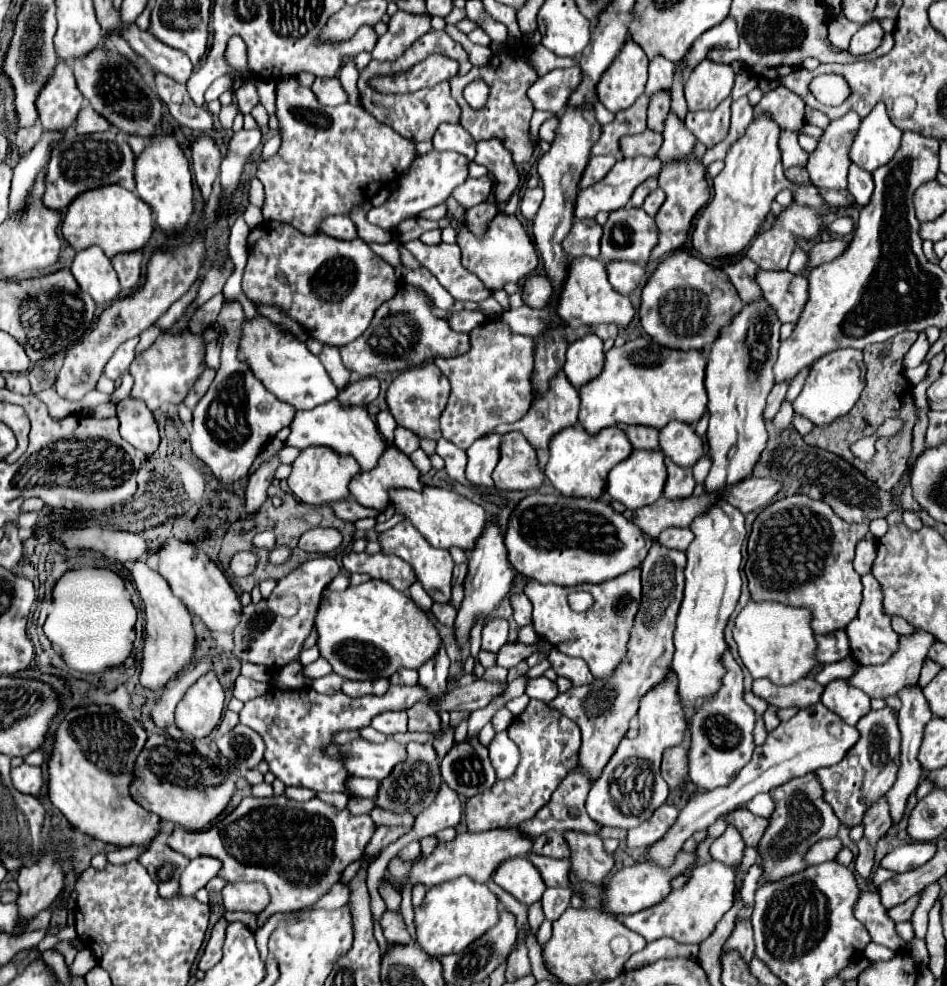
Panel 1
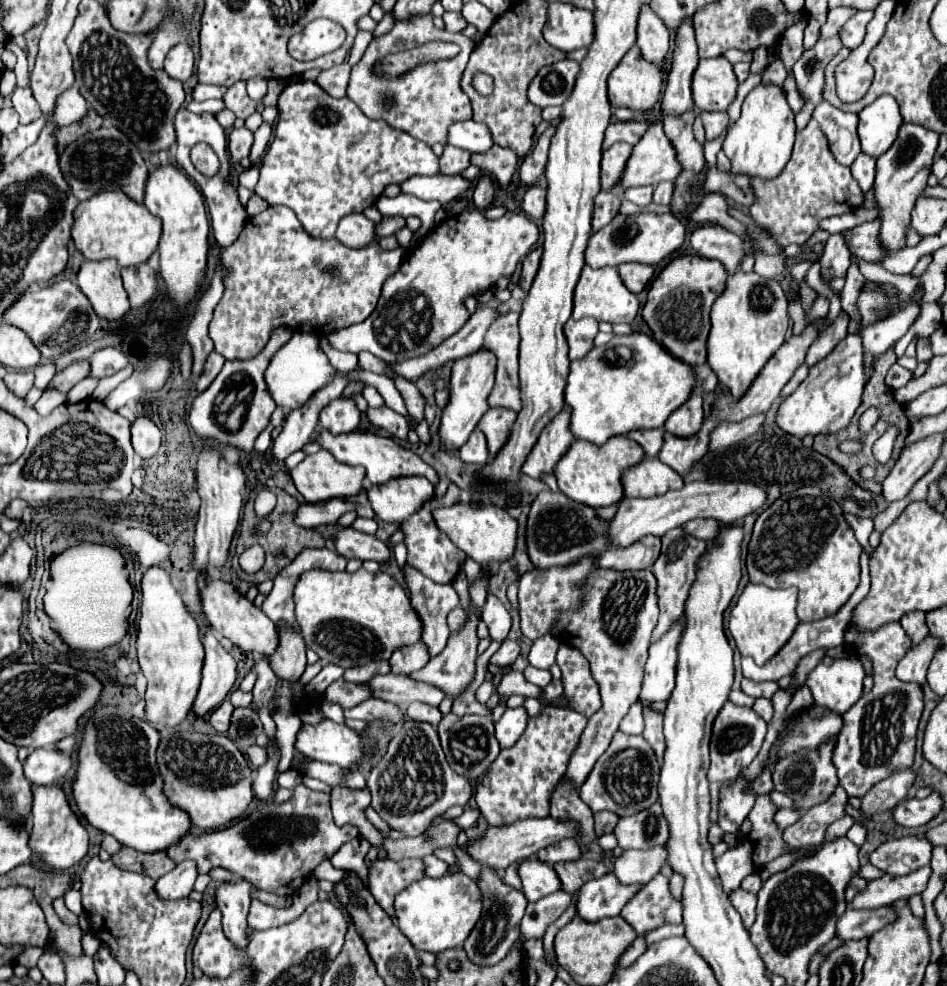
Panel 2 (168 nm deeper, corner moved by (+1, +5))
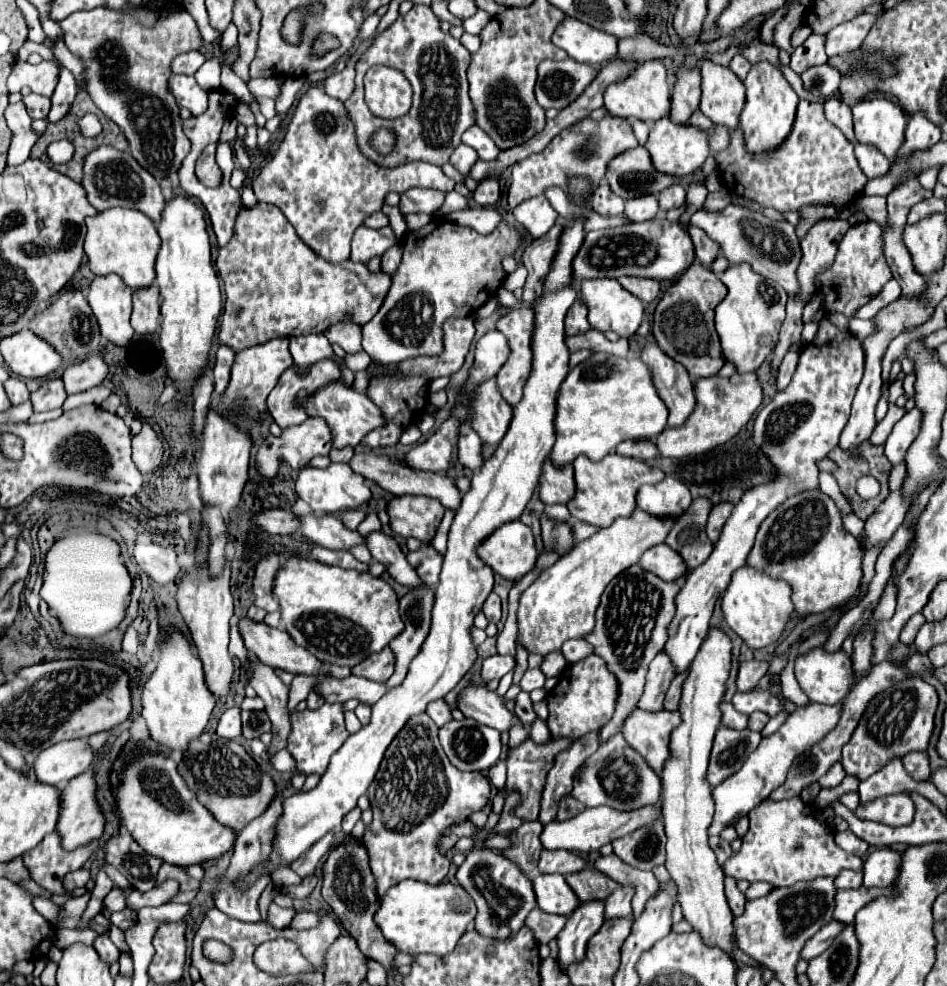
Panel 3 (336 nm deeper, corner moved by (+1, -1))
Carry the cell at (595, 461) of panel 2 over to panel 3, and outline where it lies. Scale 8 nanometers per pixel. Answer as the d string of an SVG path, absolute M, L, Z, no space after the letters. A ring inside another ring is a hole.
M610 453L604 461L588 461L586 457L578 457L574 461L574 477L576 477L576 495L568 503L572 517L590 523L598 529L612 525L616 517L630 517L636 509L636 493L642 485L656 485L666 475L656 467L650 467L642 461L620 457L618 453Z

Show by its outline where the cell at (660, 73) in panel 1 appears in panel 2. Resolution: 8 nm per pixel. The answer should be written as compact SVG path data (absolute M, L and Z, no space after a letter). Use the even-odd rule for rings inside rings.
M648 5L642 7L638 17L638 41L636 45L642 51L642 57L660 65L670 47L670 33L664 23L652 13Z

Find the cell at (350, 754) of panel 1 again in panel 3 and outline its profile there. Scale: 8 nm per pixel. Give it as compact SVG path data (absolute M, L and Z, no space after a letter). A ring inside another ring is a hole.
M324 703L320 709L310 711L294 711L290 715L292 721L292 733L288 735L288 751L296 761L296 771L302 775L322 775L328 767L328 761L332 757L332 753L336 753L336 749L340 749L340 745L348 739L348 731L344 725L344 711L342 711L342 703Z

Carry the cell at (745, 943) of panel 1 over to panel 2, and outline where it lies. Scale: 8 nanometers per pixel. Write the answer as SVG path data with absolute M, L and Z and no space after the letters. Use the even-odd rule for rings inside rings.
M736 889L730 895L730 903L740 913L742 923L744 923L744 929L748 931L748 927L752 927L752 923L756 919L756 895L754 893L748 893L744 889Z

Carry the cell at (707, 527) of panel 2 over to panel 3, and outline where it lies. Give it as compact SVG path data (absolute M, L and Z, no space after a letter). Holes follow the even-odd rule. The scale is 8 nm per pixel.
M718 503L718 505L712 509L710 519L708 519L708 527L706 527L708 537L710 537L710 541L712 541L712 543L716 543L716 541L718 541L720 531L722 531L722 527L724 527L726 519L730 517L732 509L734 509L734 505L732 505L732 503Z

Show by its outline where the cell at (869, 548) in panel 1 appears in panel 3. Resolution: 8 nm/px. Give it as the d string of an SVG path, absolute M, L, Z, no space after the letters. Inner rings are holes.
M826 471L820 473L820 489L834 499L834 503L838 505L838 509L840 509L842 513L850 513L850 511L852 511L852 507L848 505L846 497L840 493L838 483L836 483L836 479L832 477L832 473L826 473Z

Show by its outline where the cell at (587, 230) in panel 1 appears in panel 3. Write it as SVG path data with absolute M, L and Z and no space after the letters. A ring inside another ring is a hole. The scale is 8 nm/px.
M602 183L594 191L594 195L590 199L590 207L596 213L600 213L600 215L622 215L624 201L612 193L612 189L610 189L608 183Z

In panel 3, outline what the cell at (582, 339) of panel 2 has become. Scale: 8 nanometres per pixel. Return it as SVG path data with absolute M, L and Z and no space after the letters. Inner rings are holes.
M578 299L566 315L566 335L580 335L590 329L586 313L588 313L588 309L584 309L584 301Z

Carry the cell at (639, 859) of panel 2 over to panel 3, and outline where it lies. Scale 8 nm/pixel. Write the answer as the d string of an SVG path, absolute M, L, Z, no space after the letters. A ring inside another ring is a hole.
M620 887L610 897L606 897L606 901L604 901L606 919L632 917L632 905L630 905L632 895L634 895L634 889L632 887Z

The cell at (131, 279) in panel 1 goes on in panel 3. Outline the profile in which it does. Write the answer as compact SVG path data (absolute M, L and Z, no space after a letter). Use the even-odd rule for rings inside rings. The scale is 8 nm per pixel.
M152 285L148 289L136 289L132 311L132 327L138 335L150 335L160 329L160 293L158 287Z

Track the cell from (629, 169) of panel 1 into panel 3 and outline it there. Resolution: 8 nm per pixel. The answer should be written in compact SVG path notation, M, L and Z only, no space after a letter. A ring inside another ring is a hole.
M664 117L652 125L646 147L650 151L654 167L658 171L668 173L668 175L676 175L680 179L696 173L702 167L702 163L706 161L706 157L710 155L708 153L708 131L700 131L690 123L686 123L686 125L674 123L668 117Z

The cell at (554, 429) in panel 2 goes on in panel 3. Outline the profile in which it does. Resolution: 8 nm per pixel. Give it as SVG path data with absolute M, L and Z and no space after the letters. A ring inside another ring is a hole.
M550 459L544 463L544 471L540 477L540 499L544 505L568 505L568 501L576 493L574 469L572 465L564 465L564 469L556 469Z

